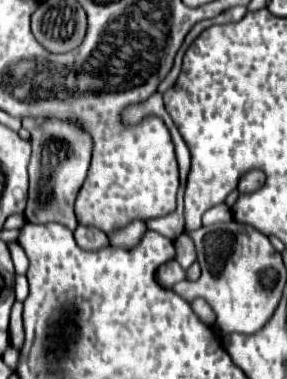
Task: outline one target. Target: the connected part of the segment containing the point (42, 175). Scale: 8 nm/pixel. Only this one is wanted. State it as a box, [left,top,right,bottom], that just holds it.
[22,116,92,228]

